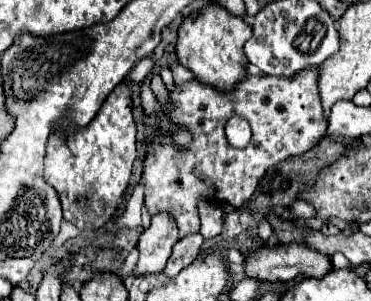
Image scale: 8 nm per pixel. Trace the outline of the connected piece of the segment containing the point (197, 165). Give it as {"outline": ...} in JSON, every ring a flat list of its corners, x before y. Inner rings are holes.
{"outline":[[303,70,303,74,295,74,295,78,273,78,267,74,261,76,245,76,241,82,235,84,233,90,221,92,215,90,213,86,201,84,201,82,187,82,183,86,175,86,175,92,171,94,171,102,175,104,173,114,167,114,173,122,187,126,193,132,193,142,187,146,185,152,177,150,167,138,159,144,153,134,155,134,155,118,145,116,143,122,145,126,149,126,149,136,145,138,147,144,153,146,157,160,151,166,143,168,143,180,145,180,145,204,149,214,157,214,157,212,171,212,177,220,179,226,179,234,181,238,185,234,197,232,199,230,199,212,197,212,197,200,199,198,207,198,207,200,217,200,217,202,229,202,231,206,243,206,255,192,259,180,263,178,263,174,275,166,277,162,289,158,289,156,297,156,303,154,307,150,311,150,323,136,327,130,327,120,323,118,323,106,321,106,321,98,319,98,319,70],[231,116,243,116,251,122,251,130,253,130,253,138,249,142,247,148,239,150,229,146,227,138,225,138,225,124]]}

